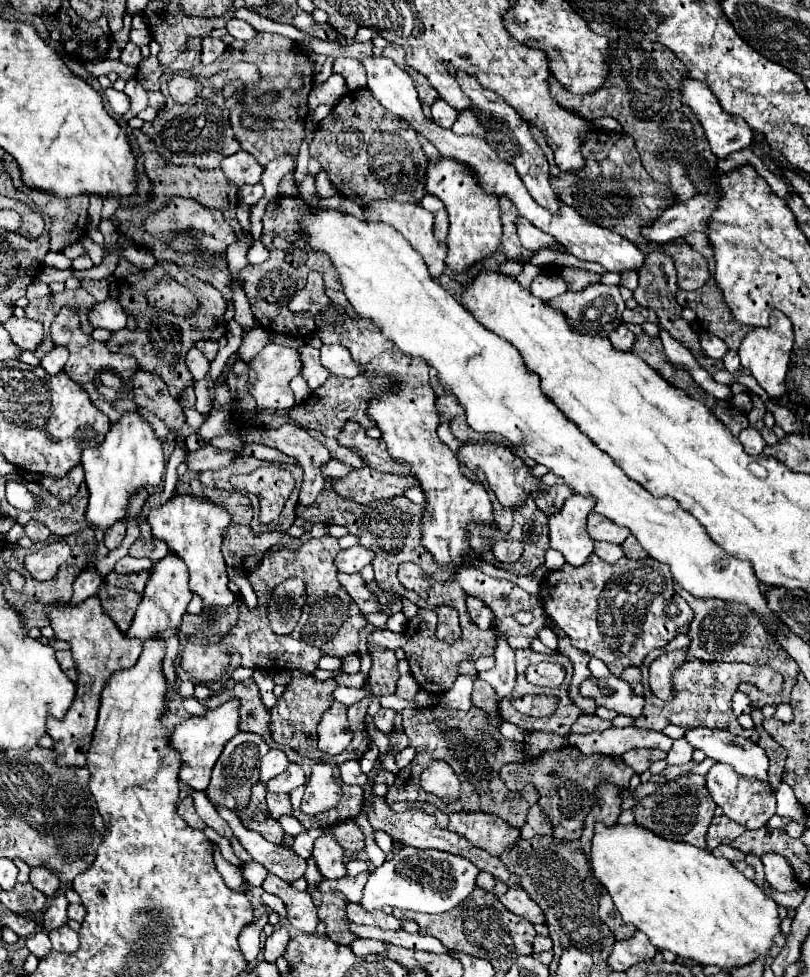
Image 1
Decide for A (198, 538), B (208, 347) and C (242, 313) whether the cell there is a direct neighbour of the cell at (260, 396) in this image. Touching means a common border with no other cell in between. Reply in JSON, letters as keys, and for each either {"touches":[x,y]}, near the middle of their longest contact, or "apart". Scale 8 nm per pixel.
{"A":"apart","B":"apart","C":"apart"}

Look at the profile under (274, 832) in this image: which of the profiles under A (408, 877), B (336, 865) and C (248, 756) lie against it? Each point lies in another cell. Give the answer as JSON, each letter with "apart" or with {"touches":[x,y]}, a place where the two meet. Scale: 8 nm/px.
{"A":"apart","B":"apart","C":{"touches":[249,797]}}

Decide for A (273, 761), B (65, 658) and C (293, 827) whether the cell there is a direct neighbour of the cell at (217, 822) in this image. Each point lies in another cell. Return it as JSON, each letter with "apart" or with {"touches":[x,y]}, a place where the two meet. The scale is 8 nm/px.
{"A":"apart","B":"apart","C":"apart"}

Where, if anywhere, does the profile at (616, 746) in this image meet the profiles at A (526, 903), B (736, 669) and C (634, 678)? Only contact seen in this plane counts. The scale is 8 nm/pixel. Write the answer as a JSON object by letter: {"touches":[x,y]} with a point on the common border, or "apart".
{"A":"apart","B":{"touches":[646,728]},"C":"apart"}

